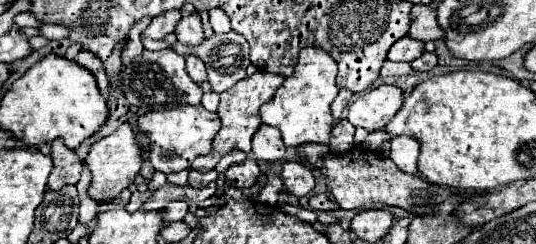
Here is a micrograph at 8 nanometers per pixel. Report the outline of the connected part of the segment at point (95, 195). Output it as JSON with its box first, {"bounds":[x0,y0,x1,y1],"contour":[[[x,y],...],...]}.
{"bounds":[85,123,143,203],"contour":[[[123,123],[115,133],[111,133],[109,137],[103,137],[101,141],[91,145],[89,155],[85,157],[85,163],[91,171],[91,185],[87,189],[89,197],[97,203],[101,201],[113,201],[119,197],[119,193],[123,189],[127,189],[135,177],[139,175],[139,169],[143,165],[141,159],[141,147],[135,141],[135,131],[129,127],[129,123]]]}

